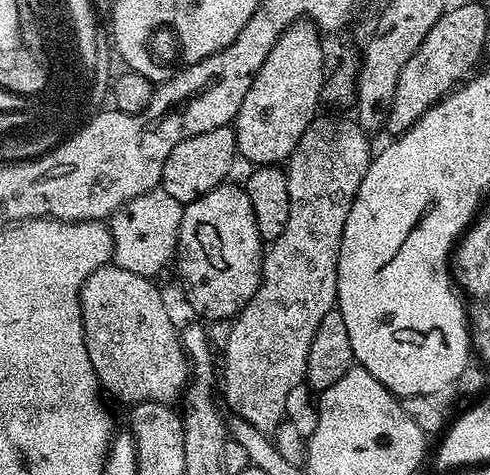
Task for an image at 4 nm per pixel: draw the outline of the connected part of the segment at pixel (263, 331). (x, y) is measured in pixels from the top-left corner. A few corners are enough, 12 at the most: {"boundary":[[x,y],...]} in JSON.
{"boundary":[[316,115],[286,161],[289,222],[221,352],[221,392],[271,434],[337,304],[373,159]]}

